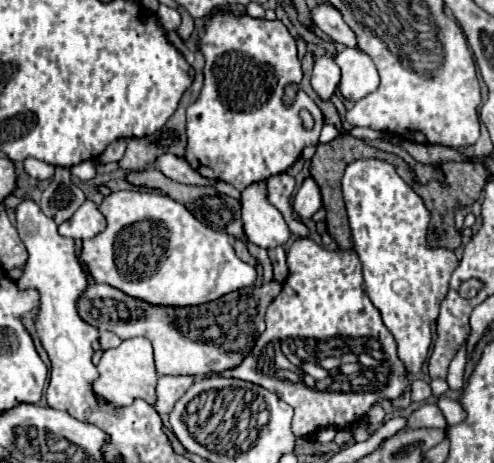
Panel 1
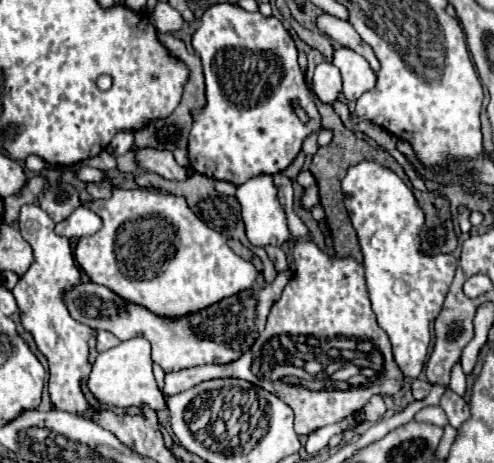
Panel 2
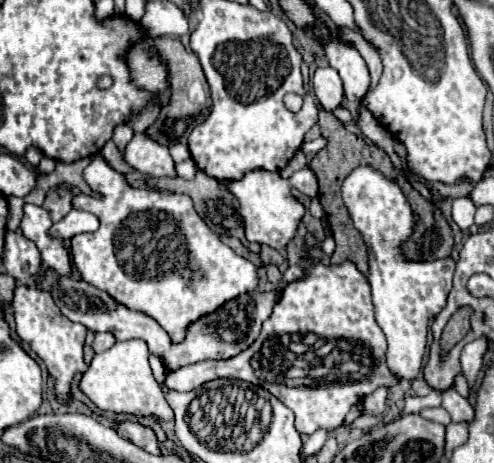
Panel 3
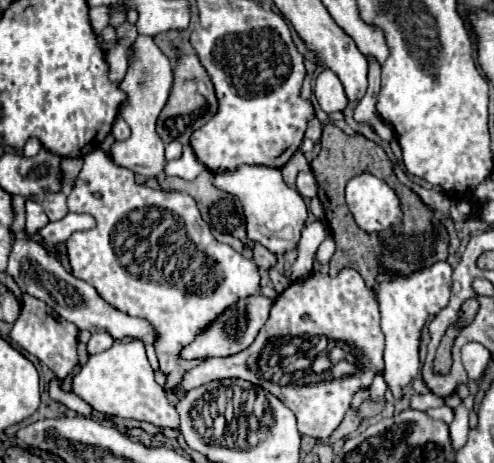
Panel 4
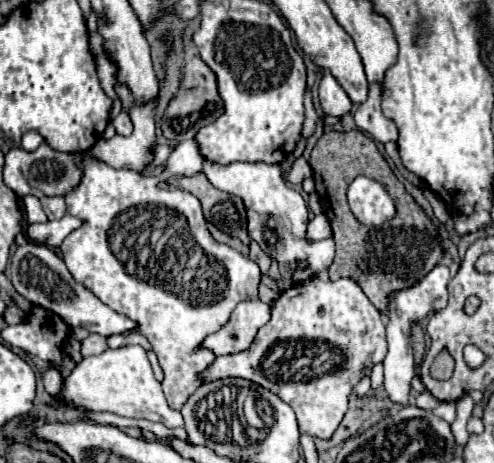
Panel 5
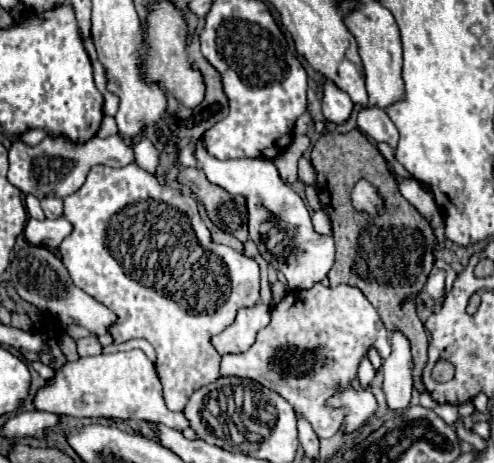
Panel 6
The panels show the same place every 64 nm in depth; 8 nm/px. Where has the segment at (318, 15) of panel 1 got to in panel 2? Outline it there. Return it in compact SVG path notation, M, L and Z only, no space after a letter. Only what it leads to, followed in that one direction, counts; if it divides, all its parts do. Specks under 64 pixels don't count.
M322 14L318 18L318 28L322 32L326 32L330 38L334 38L340 46L346 46L354 52L358 52L360 56L364 56L370 64L370 68L378 74L380 72L380 62L376 60L376 54L372 52L372 48L368 48L368 44L364 44L360 40L360 34L352 28L352 24L344 22L344 20L338 20L334 16L328 16L328 14Z

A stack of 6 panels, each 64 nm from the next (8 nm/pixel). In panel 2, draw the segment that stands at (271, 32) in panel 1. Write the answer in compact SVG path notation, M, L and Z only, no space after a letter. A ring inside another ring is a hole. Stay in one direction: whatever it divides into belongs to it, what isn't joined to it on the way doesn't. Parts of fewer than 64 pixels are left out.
M212 4L200 18L200 28L192 36L192 48L200 54L204 64L208 102L200 112L194 112L194 126L188 142L190 166L204 176L226 180L236 186L244 184L256 174L278 174L288 168L302 150L304 138L310 132L320 130L320 114L310 90L306 88L298 66L298 50L284 24L276 16L246 12L238 4ZM290 98L298 98L300 106L308 114L308 122L302 122L294 114Z

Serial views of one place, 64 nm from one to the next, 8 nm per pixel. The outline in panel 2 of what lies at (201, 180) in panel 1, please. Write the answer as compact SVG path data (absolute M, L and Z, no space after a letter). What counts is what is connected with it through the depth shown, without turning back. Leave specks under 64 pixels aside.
M134 148L136 164L148 172L162 174L170 180L184 180L186 170L176 164L172 152L168 150L156 150L156 148Z

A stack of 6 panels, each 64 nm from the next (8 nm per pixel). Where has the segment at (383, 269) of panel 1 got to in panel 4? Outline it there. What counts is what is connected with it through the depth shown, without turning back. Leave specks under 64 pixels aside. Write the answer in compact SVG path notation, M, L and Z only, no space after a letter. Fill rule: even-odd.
M362 172L346 184L346 204L356 224L366 230L384 230L402 220L400 200L396 192L380 178ZM436 262L426 270L420 270L408 278L394 278L388 274L380 274L376 280L376 300L380 306L382 332L386 336L384 350L384 380L394 394L394 398L402 398L402 390L414 380L420 370L418 346L420 346L420 330L428 316L438 314L450 300L450 276L452 268L448 262Z

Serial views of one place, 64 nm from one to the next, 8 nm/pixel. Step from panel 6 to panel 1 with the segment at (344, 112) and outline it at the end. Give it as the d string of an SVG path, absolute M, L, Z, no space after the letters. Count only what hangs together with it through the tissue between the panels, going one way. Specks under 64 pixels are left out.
M322 56L314 64L312 72L312 88L322 100L330 100L340 84L340 68L336 66L332 56Z

